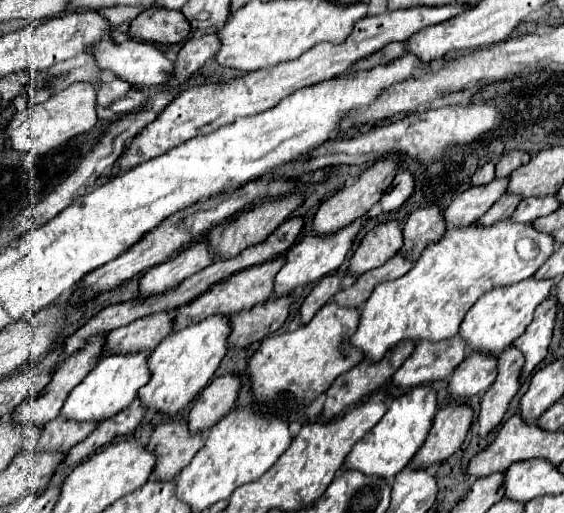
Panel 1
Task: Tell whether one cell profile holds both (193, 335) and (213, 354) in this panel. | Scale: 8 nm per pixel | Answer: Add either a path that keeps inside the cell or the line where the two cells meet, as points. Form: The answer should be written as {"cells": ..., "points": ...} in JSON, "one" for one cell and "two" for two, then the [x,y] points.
{"cells":"one","points":[[208,354]]}

